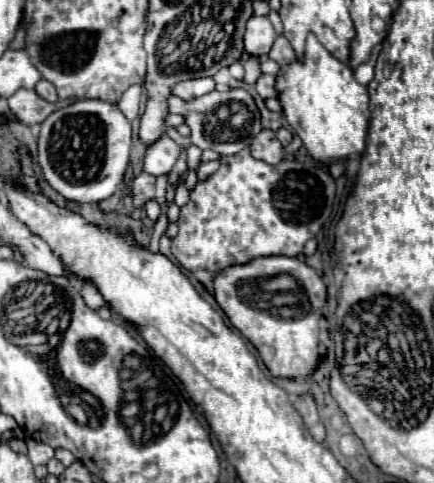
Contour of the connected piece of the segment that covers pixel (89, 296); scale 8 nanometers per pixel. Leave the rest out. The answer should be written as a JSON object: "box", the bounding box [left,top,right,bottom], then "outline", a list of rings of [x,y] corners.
{"box":[81,281,105,309],"outline":[[[83,281],[83,285],[81,285],[81,295],[83,295],[85,303],[87,303],[91,309],[99,309],[99,307],[105,305],[103,295],[101,295],[99,289],[95,287],[95,283],[91,283],[91,281]]]}

